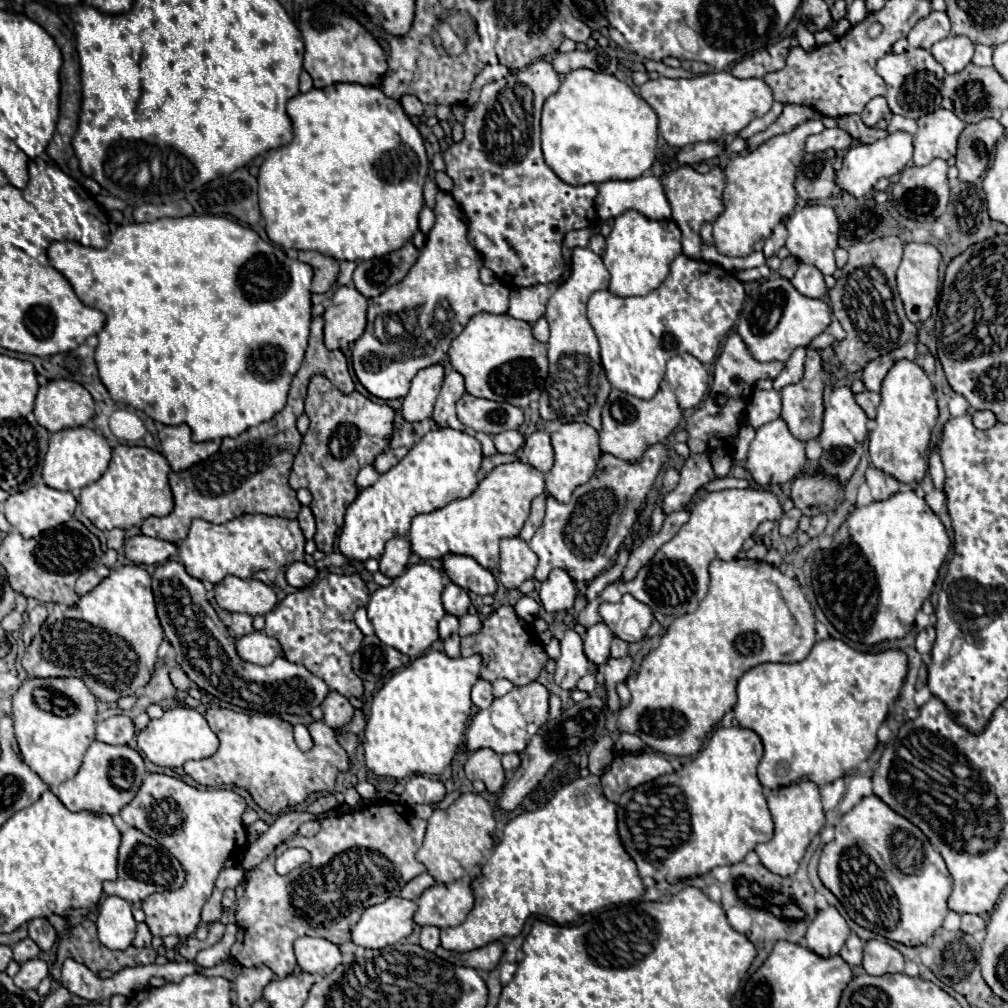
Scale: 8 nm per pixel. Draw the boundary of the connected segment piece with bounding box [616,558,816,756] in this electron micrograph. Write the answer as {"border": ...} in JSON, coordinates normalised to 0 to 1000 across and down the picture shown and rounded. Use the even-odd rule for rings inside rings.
{"border":[[[728,554],[724,558],[706,556],[704,583],[692,605],[671,613],[655,639],[645,645],[633,665],[621,673],[625,696],[613,708],[613,724],[635,730],[655,748],[687,750],[696,742],[700,728],[730,698],[730,677],[744,663],[756,657],[794,657],[802,651],[810,637],[808,607],[794,585],[790,573],[782,573],[766,560],[744,554]]]}

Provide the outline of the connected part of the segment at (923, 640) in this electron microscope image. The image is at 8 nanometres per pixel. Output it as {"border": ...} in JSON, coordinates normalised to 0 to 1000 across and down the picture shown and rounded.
{"border":[[[913,625],[911,631],[909,631],[909,645],[911,645],[913,649],[919,649],[919,647],[925,645],[925,639],[927,639],[927,629],[925,629],[925,625],[923,625],[923,627],[921,627],[921,625]]]}

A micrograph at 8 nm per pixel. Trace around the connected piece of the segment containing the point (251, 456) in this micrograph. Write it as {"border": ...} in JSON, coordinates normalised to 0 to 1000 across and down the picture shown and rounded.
{"border":[[[317,313],[310,317],[308,341],[306,341],[306,347],[304,347],[304,353],[302,353],[302,361],[298,363],[298,367],[294,369],[294,373],[290,377],[290,385],[288,385],[288,391],[286,391],[284,405],[280,409],[276,409],[268,419],[260,419],[260,421],[256,421],[252,425],[246,425],[236,435],[222,435],[220,437],[220,444],[212,452],[208,452],[206,456],[196,458],[190,464],[181,466],[181,468],[169,468],[169,484],[171,484],[171,490],[173,490],[173,506],[167,512],[161,512],[161,514],[155,514],[155,512],[145,514],[143,520],[141,520],[141,524],[139,524],[141,530],[151,532],[151,534],[169,536],[169,538],[179,538],[179,536],[185,534],[188,516],[192,516],[192,514],[200,514],[200,516],[210,518],[210,520],[222,520],[222,518],[232,516],[234,512],[240,512],[244,508],[248,508],[248,510],[278,512],[278,514],[294,514],[296,512],[298,498],[294,494],[294,488],[286,482],[286,470],[290,466],[292,450],[294,450],[294,446],[298,444],[298,438],[300,438],[300,431],[294,425],[294,415],[302,409],[302,395],[304,395],[306,377],[312,371],[319,371],[341,391],[349,391],[351,389],[351,379],[349,379],[345,367],[345,359],[343,359],[341,351],[335,349],[335,347],[327,349],[321,343],[319,321],[321,319],[319,319]]]}

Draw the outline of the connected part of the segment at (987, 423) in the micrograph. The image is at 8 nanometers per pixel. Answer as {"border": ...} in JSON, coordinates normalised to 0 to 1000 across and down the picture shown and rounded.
{"border":[[[982,407],[966,409],[966,423],[968,423],[968,425],[984,425],[988,419],[990,419],[990,417],[988,417],[986,409],[982,409]]]}

